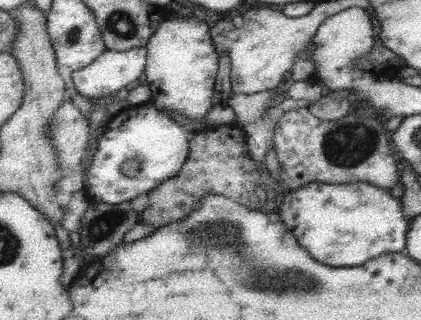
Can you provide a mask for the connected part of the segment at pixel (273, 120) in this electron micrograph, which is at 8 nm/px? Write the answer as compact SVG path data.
M284 98L274 107L267 108L262 117L253 123L241 124L240 128L245 132L247 138L247 147L249 147L250 156L255 161L264 162L265 153L270 147L273 149L272 142L274 129L277 122L285 115L285 112L297 109L299 107L309 108L309 102L302 99Z

